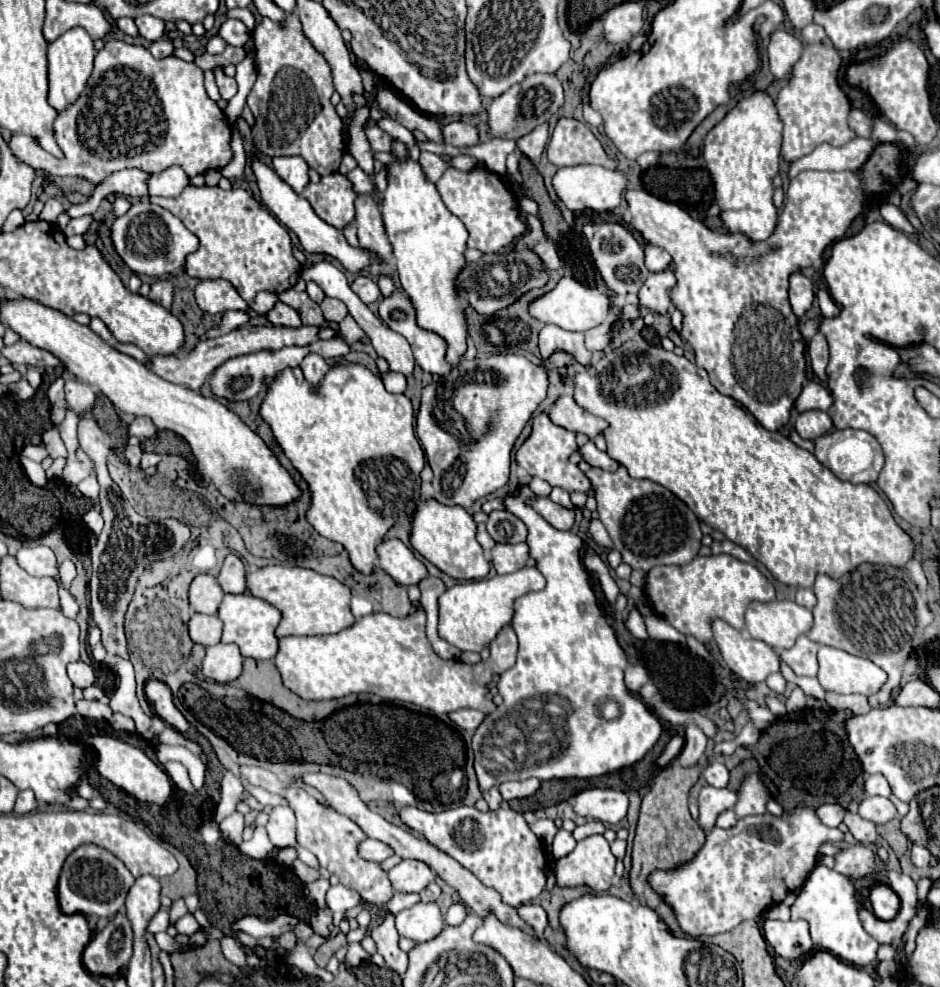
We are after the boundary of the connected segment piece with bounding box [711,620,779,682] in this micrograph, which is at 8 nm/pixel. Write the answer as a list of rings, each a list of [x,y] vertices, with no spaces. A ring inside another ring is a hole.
[[[713,620],[711,630],[727,666],[747,682],[765,682],[771,672],[779,672],[779,658],[769,644],[745,636],[723,620]]]

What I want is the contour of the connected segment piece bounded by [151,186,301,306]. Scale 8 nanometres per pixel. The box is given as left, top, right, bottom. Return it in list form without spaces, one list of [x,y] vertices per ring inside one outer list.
[[[185,186],[183,192],[177,198],[163,198],[163,196],[151,196],[153,204],[159,204],[173,212],[187,230],[191,230],[199,238],[199,248],[187,256],[187,274],[197,278],[197,280],[207,280],[207,278],[225,278],[229,280],[241,298],[251,306],[255,300],[257,292],[275,292],[281,294],[289,288],[295,286],[301,274],[301,264],[295,260],[291,252],[291,238],[281,226],[281,222],[261,204],[257,202],[247,190],[243,188],[231,188],[231,190],[221,190],[219,186]]]

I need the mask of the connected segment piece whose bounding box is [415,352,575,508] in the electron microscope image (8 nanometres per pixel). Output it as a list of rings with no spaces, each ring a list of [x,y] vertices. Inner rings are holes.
[[[553,352],[547,360],[541,360],[541,364],[533,364],[531,360],[527,360],[525,356],[517,356],[517,354],[499,354],[499,356],[491,356],[491,358],[475,358],[475,360],[459,360],[459,364],[447,374],[443,376],[439,382],[435,384],[427,384],[421,392],[421,408],[419,408],[419,414],[417,414],[417,436],[421,440],[421,446],[425,450],[425,456],[427,456],[427,462],[431,464],[433,468],[433,498],[439,500],[441,504],[457,504],[457,506],[463,506],[463,508],[469,508],[471,502],[503,488],[509,480],[509,464],[511,464],[511,452],[515,448],[515,442],[519,438],[519,434],[523,432],[525,424],[529,422],[531,414],[535,412],[535,408],[539,406],[539,402],[545,400],[545,394],[547,394],[547,386],[549,386],[549,372],[561,368],[561,366],[569,366],[569,364],[575,364],[575,356],[567,356],[567,352]],[[475,380],[493,380],[493,384],[479,384]]]

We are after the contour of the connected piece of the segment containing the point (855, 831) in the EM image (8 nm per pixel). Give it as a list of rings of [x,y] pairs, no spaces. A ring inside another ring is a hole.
[[[847,812],[845,820],[843,820],[849,828],[849,832],[855,836],[857,842],[861,844],[873,844],[875,838],[877,838],[877,832],[875,832],[875,824],[871,824],[871,820],[863,820],[857,812]]]

